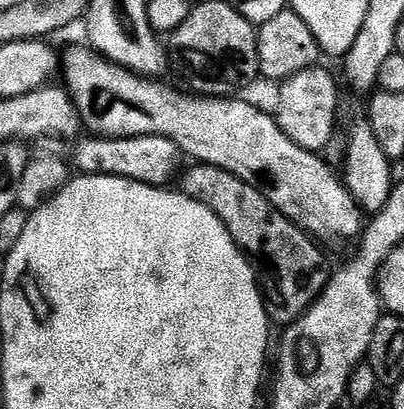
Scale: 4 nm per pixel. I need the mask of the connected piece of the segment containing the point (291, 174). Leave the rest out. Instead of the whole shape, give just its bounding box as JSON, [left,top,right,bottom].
[62,45,366,242]

